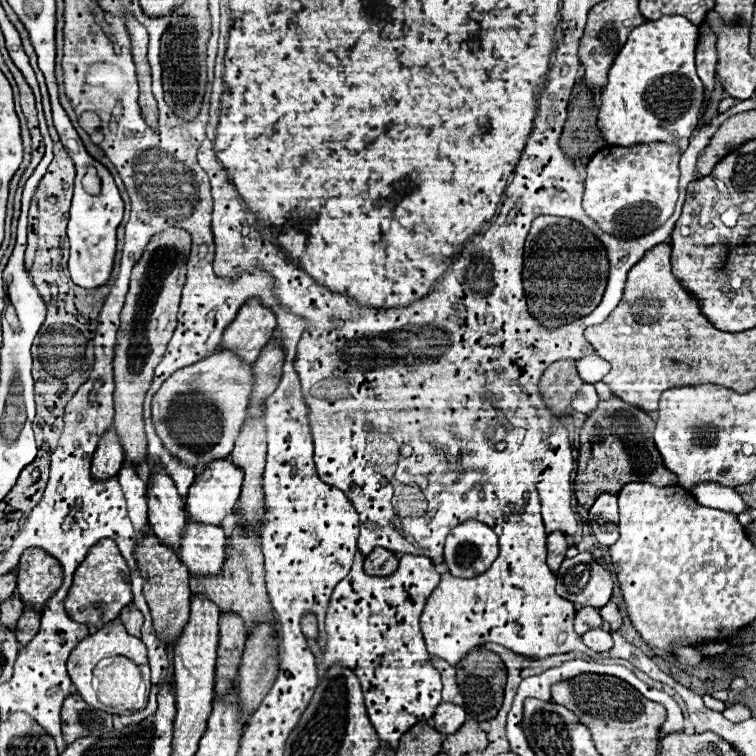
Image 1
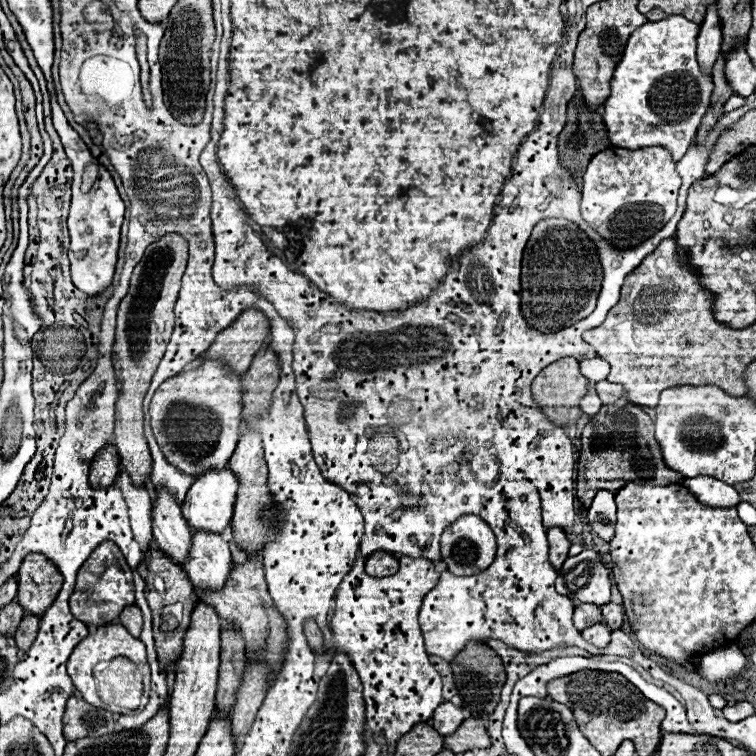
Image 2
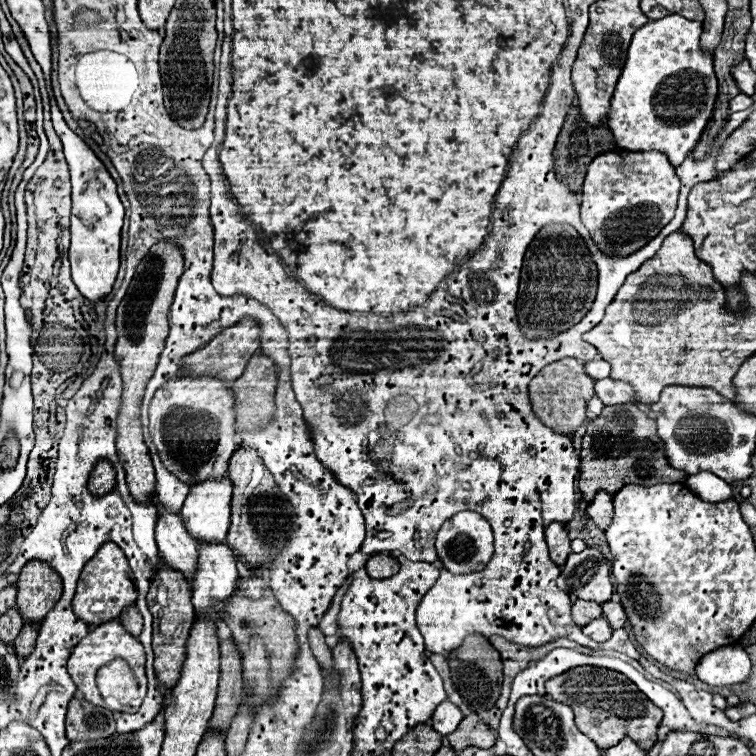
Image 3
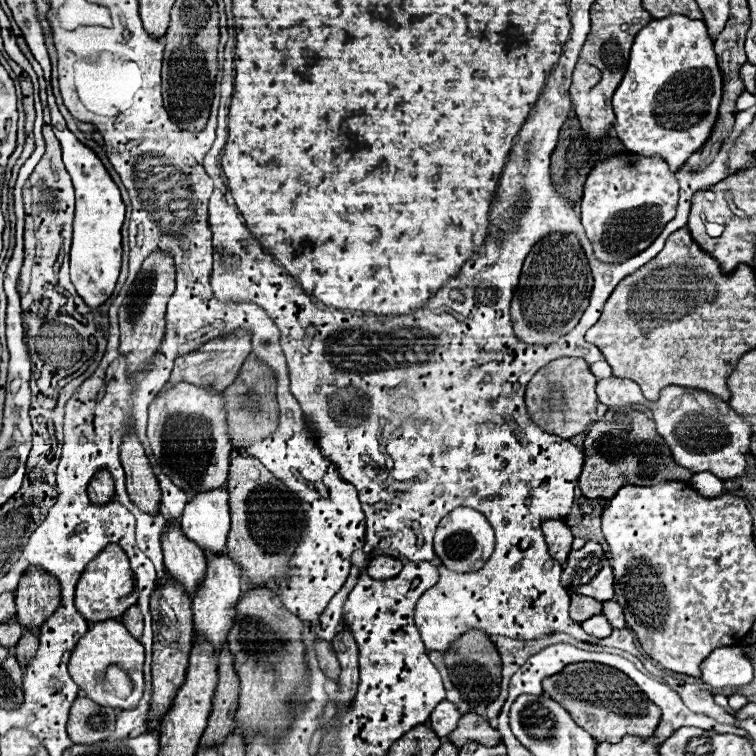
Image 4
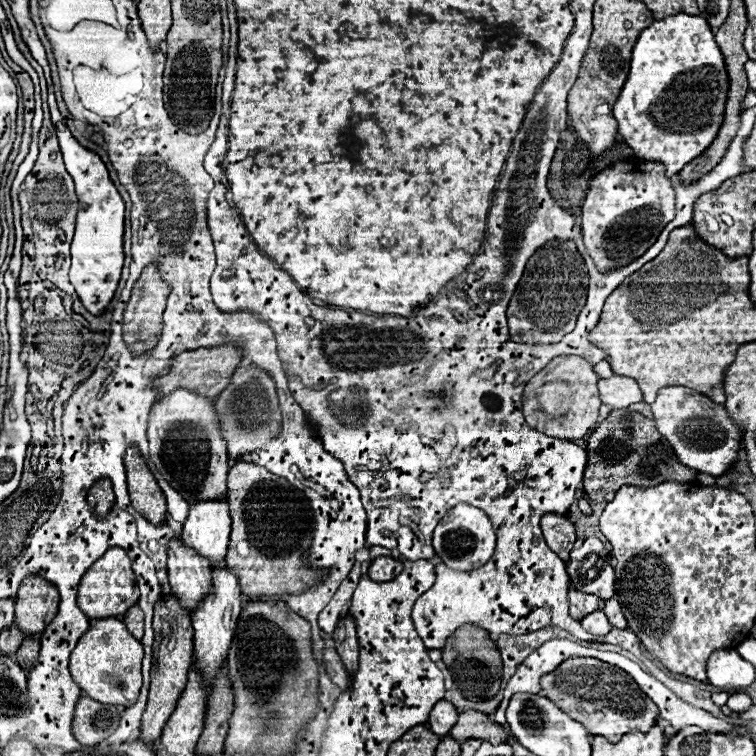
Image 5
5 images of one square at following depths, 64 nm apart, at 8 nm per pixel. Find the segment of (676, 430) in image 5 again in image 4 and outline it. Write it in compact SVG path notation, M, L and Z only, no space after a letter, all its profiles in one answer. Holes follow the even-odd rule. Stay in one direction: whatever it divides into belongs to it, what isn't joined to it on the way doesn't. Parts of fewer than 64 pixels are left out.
M668 386L660 392L660 398L648 408L654 412L658 434L672 450L674 462L696 472L708 470L720 480L738 478L746 470L746 452L750 448L752 428L736 412L728 408L728 402L708 396L702 390L690 390L684 386Z

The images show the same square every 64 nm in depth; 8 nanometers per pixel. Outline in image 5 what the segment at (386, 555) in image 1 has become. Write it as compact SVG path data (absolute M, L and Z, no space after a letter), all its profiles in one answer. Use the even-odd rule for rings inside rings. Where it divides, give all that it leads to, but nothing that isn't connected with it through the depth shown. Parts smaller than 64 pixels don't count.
M378 556L372 560L368 568L368 576L376 582L388 582L394 580L402 572L402 562L390 558L390 556Z

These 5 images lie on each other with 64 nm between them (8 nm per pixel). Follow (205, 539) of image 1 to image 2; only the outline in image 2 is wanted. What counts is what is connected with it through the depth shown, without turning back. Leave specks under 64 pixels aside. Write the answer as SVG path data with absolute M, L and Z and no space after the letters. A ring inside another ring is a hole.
M194 534L184 570L196 592L222 590L232 572L230 544L220 534Z

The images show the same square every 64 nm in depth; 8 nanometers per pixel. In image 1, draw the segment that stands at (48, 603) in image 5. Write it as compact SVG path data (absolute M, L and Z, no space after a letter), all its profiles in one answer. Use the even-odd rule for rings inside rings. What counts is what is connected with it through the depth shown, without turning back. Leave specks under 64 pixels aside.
M26 550L18 564L18 594L26 606L42 610L62 584L62 566L44 550Z

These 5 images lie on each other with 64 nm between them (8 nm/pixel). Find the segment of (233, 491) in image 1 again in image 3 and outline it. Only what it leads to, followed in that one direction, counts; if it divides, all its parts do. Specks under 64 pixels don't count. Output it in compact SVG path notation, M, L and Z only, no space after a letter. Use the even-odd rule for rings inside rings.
M224 476L224 482L196 486L180 510L188 534L198 542L224 542L230 526L230 498L232 484L228 476Z

